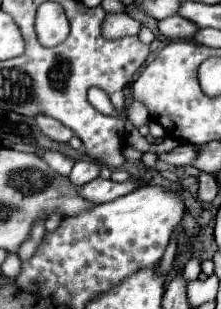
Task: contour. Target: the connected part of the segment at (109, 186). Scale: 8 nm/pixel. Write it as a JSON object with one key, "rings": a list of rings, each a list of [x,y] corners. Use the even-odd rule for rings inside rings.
{"rings":[[[94,179],[82,187],[78,187],[78,195],[82,195],[82,199],[94,203],[94,205],[100,205],[100,203],[106,203],[106,201],[114,201],[130,191],[134,191],[138,187],[138,183],[134,179],[130,181],[124,181],[124,183],[116,183],[116,181],[106,181],[106,179]]]}

